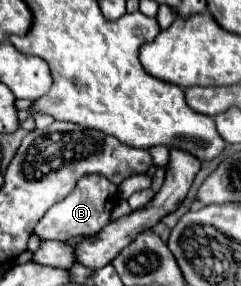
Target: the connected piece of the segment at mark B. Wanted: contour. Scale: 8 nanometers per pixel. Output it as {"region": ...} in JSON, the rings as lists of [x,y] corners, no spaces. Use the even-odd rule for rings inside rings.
{"region":[[[83,176],[75,190],[61,200],[59,204],[53,204],[55,208],[49,208],[49,212],[45,212],[45,216],[37,222],[33,234],[39,240],[69,240],[69,238],[77,238],[77,236],[93,236],[97,234],[111,216],[113,206],[117,204],[117,186],[111,184],[107,178],[103,176]]]}

